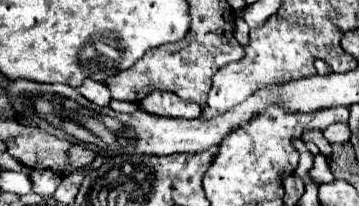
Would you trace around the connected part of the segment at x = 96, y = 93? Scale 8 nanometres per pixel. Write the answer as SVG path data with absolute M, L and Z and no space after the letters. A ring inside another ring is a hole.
M83 80L83 84L79 86L79 92L93 104L95 102L111 102L109 88L105 84L95 82L95 80Z

